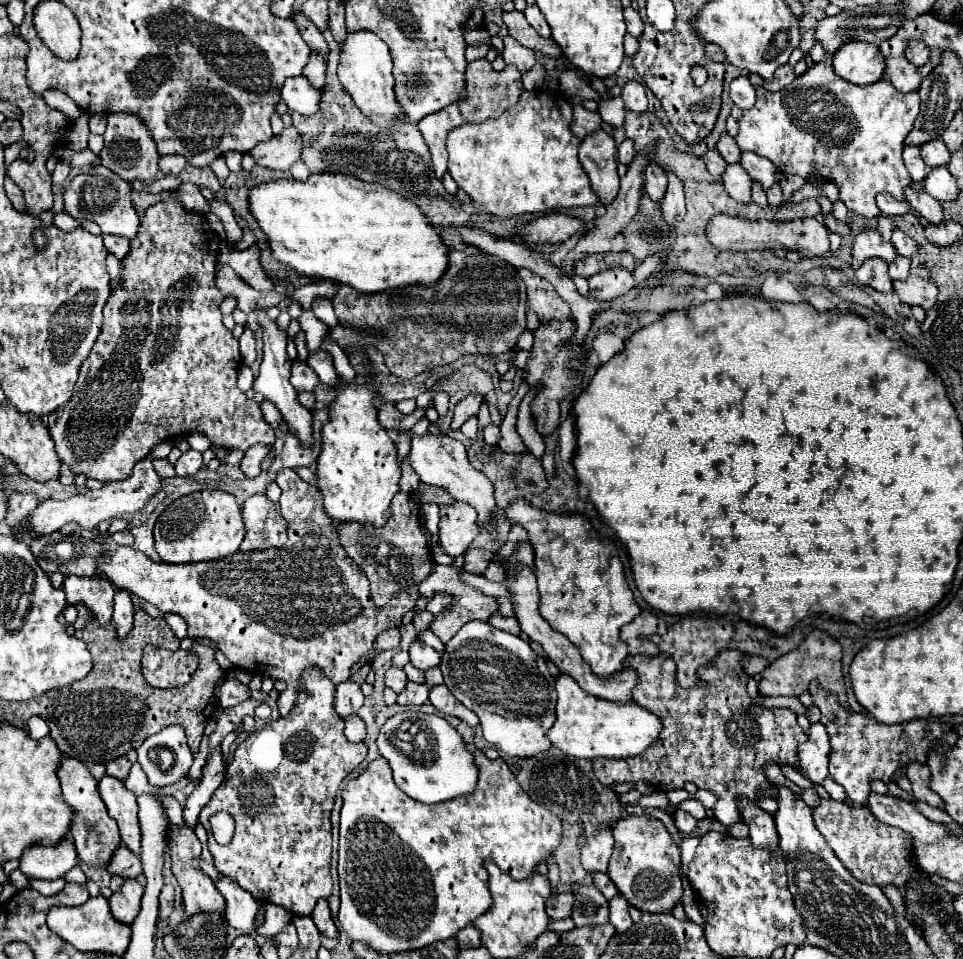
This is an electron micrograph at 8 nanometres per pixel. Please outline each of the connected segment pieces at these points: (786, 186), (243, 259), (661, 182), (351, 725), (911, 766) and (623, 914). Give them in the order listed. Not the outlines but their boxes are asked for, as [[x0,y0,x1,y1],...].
[[780,175,807,202],[220,233,274,291],[644,163,668,203],[344,715,366,741],[906,763,944,809],[610,895,632,933]]

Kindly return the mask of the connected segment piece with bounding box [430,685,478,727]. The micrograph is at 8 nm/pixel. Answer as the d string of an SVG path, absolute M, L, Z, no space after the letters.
M438 685L438 687L430 689L430 703L438 711L442 711L446 715L454 715L454 717L466 721L472 727L478 725L478 717L470 709L464 709L464 705L460 705L460 701L454 699L454 695L448 691L446 685Z

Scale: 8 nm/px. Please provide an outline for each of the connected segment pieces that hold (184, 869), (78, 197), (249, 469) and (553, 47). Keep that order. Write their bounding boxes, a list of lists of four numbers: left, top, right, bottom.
[[168,825,224,915],[64,165,140,239],[240,445,272,477],[504,11,566,59]]

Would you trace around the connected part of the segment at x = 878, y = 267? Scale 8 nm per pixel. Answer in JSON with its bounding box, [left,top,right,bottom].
[856,257,892,293]

